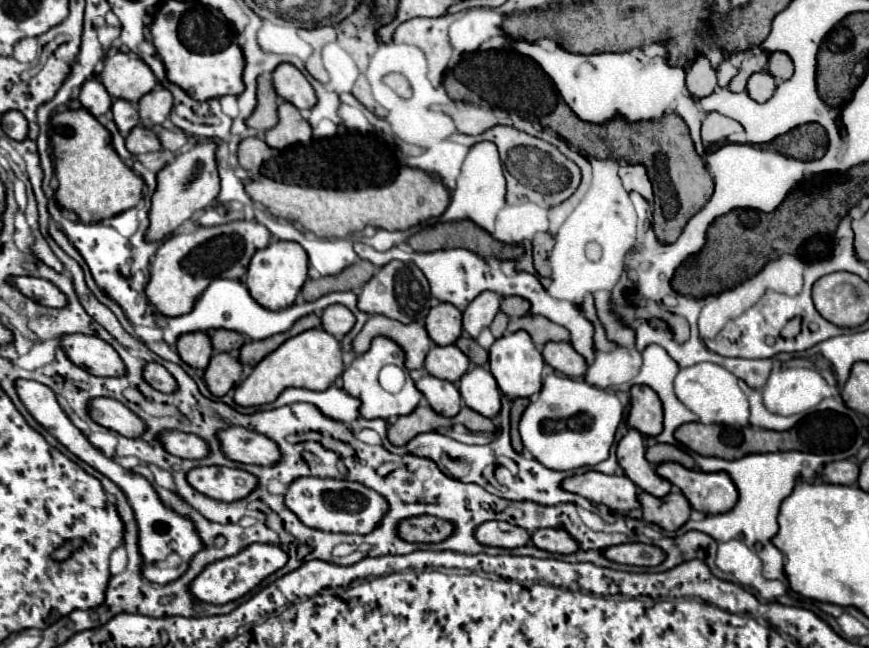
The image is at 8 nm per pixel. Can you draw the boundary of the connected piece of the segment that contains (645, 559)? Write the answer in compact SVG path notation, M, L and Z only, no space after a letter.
M644 543L612 545L606 547L602 555L610 561L624 563L624 565L638 565L638 567L654 567L664 561L664 551L660 551L660 547L644 545Z

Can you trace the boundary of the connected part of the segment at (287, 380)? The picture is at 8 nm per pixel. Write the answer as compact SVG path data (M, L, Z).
M308 329L286 343L282 343L272 355L264 357L244 379L234 393L234 403L240 407L256 407L276 401L276 397L288 387L304 387L312 391L328 389L334 379L342 373L342 351L340 343L324 329Z

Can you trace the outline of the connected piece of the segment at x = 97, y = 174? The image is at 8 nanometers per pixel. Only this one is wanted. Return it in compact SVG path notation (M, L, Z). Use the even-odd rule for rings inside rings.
M66 109L50 117L50 147L54 159L54 173L58 179L56 203L76 213L82 223L98 223L110 219L126 209L132 209L142 199L144 181L124 165L124 161L112 151L108 129L102 127L88 111Z

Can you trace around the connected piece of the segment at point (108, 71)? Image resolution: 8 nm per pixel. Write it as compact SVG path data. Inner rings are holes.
M128 53L110 55L104 61L100 81L112 99L126 99L130 103L136 103L156 85L152 69L140 57Z

